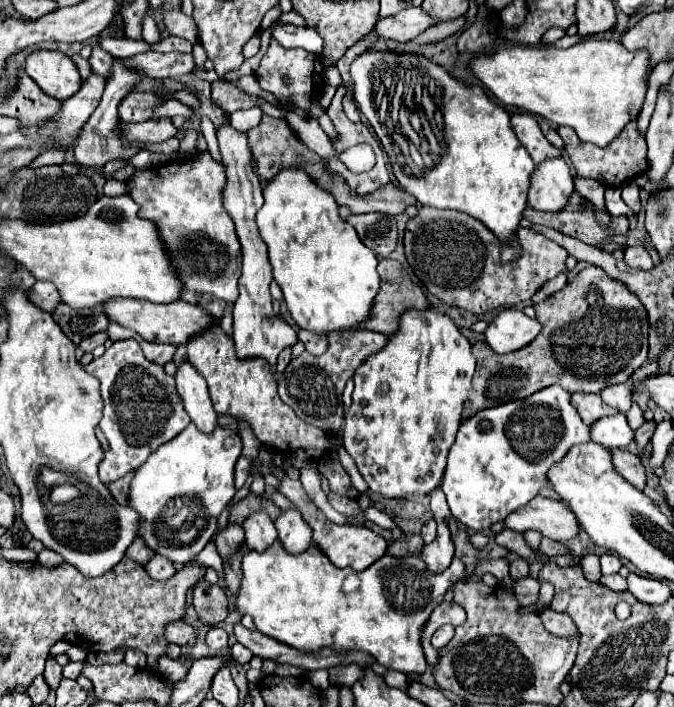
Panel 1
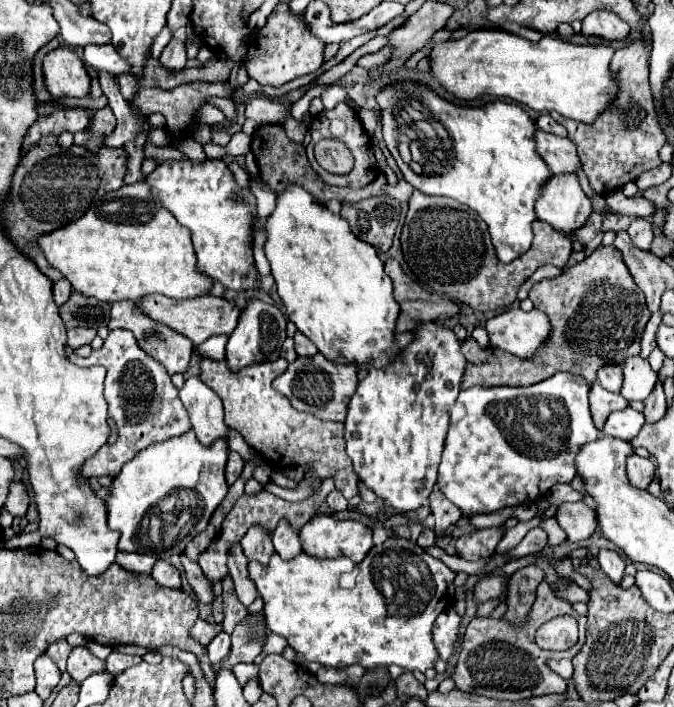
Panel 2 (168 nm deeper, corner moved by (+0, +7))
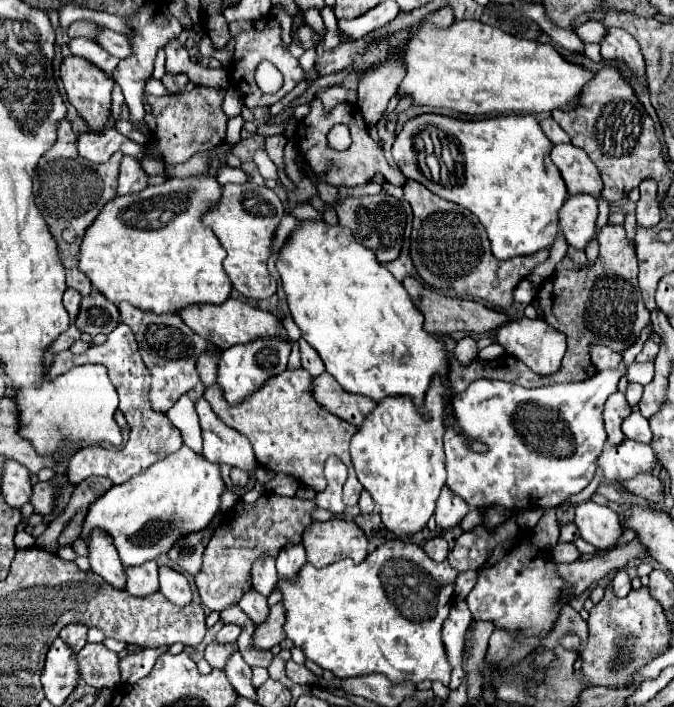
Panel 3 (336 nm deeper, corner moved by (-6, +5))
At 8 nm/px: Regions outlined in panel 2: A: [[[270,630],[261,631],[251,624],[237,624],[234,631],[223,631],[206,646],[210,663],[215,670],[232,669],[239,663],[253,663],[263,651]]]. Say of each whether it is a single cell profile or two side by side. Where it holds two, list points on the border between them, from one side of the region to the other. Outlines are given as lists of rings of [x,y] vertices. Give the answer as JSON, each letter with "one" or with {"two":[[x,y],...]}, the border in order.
{"A":{"two":[[231,632],[229,635],[231,643],[229,655],[221,663],[221,667]]}}

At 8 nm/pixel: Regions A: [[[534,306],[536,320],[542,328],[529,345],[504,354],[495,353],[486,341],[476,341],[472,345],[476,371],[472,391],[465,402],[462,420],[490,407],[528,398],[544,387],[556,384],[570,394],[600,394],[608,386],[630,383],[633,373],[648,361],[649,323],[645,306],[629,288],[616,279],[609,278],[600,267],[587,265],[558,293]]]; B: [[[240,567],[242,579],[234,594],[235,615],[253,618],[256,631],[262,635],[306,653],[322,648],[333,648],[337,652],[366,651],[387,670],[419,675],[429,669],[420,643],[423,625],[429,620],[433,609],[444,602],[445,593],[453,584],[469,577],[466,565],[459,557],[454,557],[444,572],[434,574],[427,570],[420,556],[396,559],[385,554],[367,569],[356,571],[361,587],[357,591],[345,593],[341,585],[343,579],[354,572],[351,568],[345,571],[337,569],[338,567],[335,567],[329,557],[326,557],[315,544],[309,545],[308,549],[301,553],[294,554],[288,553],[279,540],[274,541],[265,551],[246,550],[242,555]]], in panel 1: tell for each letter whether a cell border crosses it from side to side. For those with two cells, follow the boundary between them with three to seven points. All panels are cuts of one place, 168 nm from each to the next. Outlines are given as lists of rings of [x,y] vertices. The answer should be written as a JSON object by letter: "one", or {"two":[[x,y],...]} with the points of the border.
{"A":"one","B":"one"}

